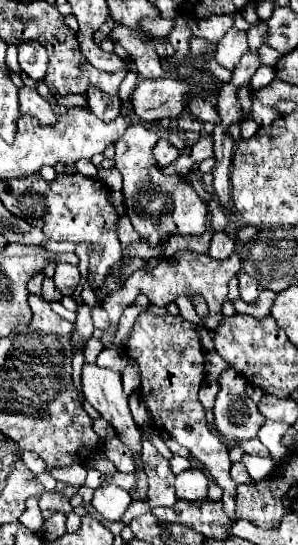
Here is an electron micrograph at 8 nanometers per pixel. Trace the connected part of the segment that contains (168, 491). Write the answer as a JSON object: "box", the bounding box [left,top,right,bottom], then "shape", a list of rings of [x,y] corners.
{"box":[118,441,176,526],"shape":[[[148,441],[142,443],[140,459],[142,459],[142,469],[146,473],[146,481],[148,481],[148,493],[146,493],[146,501],[132,502],[118,520],[125,526],[128,526],[136,515],[150,513],[156,507],[170,507],[172,503],[176,503],[176,495],[174,495],[176,475],[172,473],[168,459],[164,459]]]}

